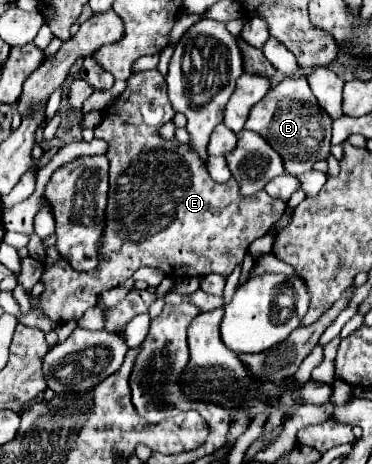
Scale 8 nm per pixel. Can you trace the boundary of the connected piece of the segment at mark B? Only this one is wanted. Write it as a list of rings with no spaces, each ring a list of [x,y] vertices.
[[[304,77],[282,79],[278,85],[274,85],[266,97],[252,107],[246,129],[260,133],[276,151],[280,151],[286,173],[294,177],[310,171],[316,161],[328,159],[330,155],[332,119],[328,113],[324,113],[324,109],[320,109]]]

